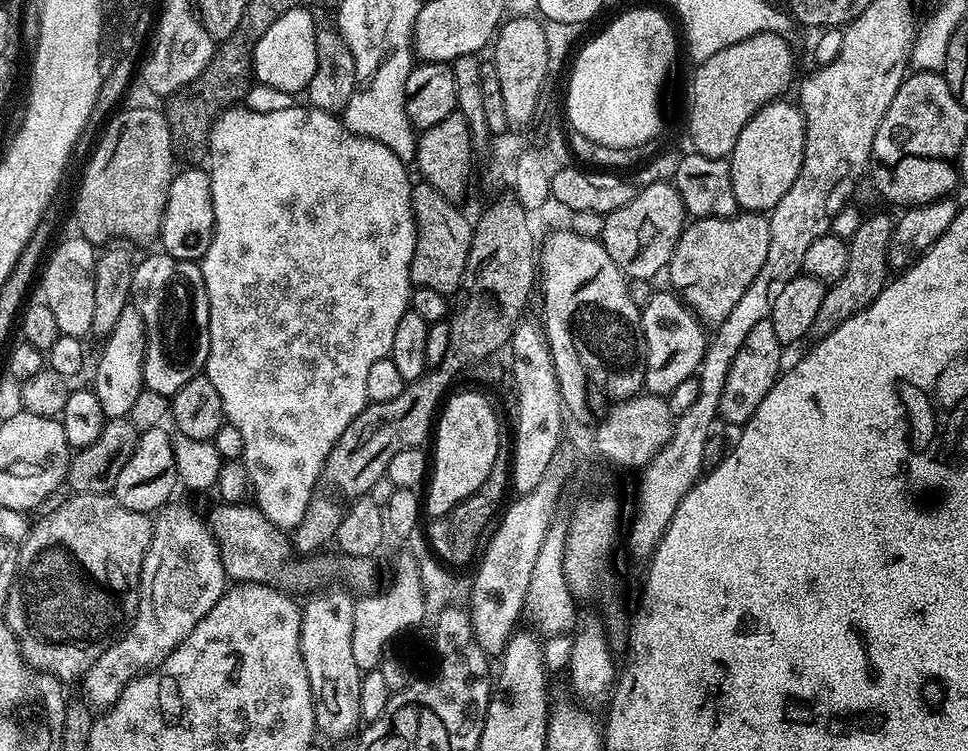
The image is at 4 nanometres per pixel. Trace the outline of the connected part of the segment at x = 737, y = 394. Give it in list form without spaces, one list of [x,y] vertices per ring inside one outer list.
[[[771,319],[758,322],[758,326],[750,329],[750,335],[743,340],[742,350],[730,362],[730,374],[726,374],[726,387],[722,390],[719,419],[728,424],[743,426],[745,422],[758,410],[762,398],[770,394],[774,382],[782,375],[780,368],[780,352],[782,346],[778,342],[778,334],[774,334]]]

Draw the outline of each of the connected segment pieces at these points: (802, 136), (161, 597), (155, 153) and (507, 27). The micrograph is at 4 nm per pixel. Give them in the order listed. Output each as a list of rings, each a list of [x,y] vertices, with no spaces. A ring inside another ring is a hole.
[[[781,98],[762,106],[742,126],[738,142],[730,157],[732,165],[732,185],[737,205],[745,212],[771,213],[777,202],[794,186],[798,170],[802,170],[802,158],[806,150],[806,130],[804,114],[788,98]]]
[[[172,502],[161,508],[152,525],[150,546],[142,562],[140,601],[131,626],[121,639],[108,647],[106,654],[102,654],[102,658],[98,658],[98,662],[94,662],[94,666],[90,666],[90,670],[82,677],[85,696],[83,699],[93,709],[111,708],[132,680],[163,665],[165,658],[184,641],[190,630],[194,630],[194,626],[198,626],[198,622],[202,622],[202,618],[206,618],[208,611],[224,596],[226,577],[216,540],[201,519],[199,521],[190,511],[184,510],[182,505],[176,503]]]
[[[125,107],[104,128],[88,165],[80,180],[80,193],[76,196],[76,220],[80,223],[79,235],[94,246],[103,246],[113,238],[155,237],[166,210],[166,198],[170,194],[170,182],[174,175],[172,160],[172,135],[167,115],[160,108],[134,109]]]
[[[535,15],[516,16],[501,23],[491,49],[491,63],[498,70],[498,82],[502,85],[502,99],[506,106],[509,125],[530,125],[536,120],[536,107],[541,92],[545,91],[544,79],[550,75],[547,62],[546,34],[544,25]],[[496,44],[496,49],[495,48]]]

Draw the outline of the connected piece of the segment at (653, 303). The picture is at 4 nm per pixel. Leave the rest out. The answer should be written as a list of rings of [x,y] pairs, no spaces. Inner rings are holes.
[[[653,291],[640,314],[640,330],[644,333],[644,388],[653,396],[665,398],[674,386],[699,372],[706,343],[705,325],[675,291],[667,291]]]

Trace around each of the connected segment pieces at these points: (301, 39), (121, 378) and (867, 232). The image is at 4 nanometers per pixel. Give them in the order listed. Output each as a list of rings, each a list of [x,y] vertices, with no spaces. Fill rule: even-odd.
[[[306,8],[286,10],[262,38],[258,38],[252,51],[252,70],[257,84],[274,86],[274,90],[286,90],[293,94],[305,91],[314,78],[316,69],[316,30],[317,21],[312,21],[313,13]]]
[[[134,306],[122,310],[118,322],[110,330],[108,336],[103,337],[104,349],[100,352],[100,361],[96,364],[96,377],[90,381],[98,402],[102,402],[102,410],[105,417],[127,417],[130,406],[138,398],[144,387],[144,351],[148,345],[148,339],[144,333],[142,314]]]
[[[876,212],[873,216],[866,217],[853,230],[848,240],[850,262],[846,262],[846,274],[842,274],[842,278],[834,281],[825,291],[822,306],[814,318],[811,331],[813,337],[828,336],[834,330],[838,330],[838,326],[842,326],[846,318],[850,318],[855,312],[863,312],[866,306],[874,302],[874,298],[878,298],[878,294],[890,279],[888,251],[892,241],[893,223],[893,217],[888,217],[884,212]]]

